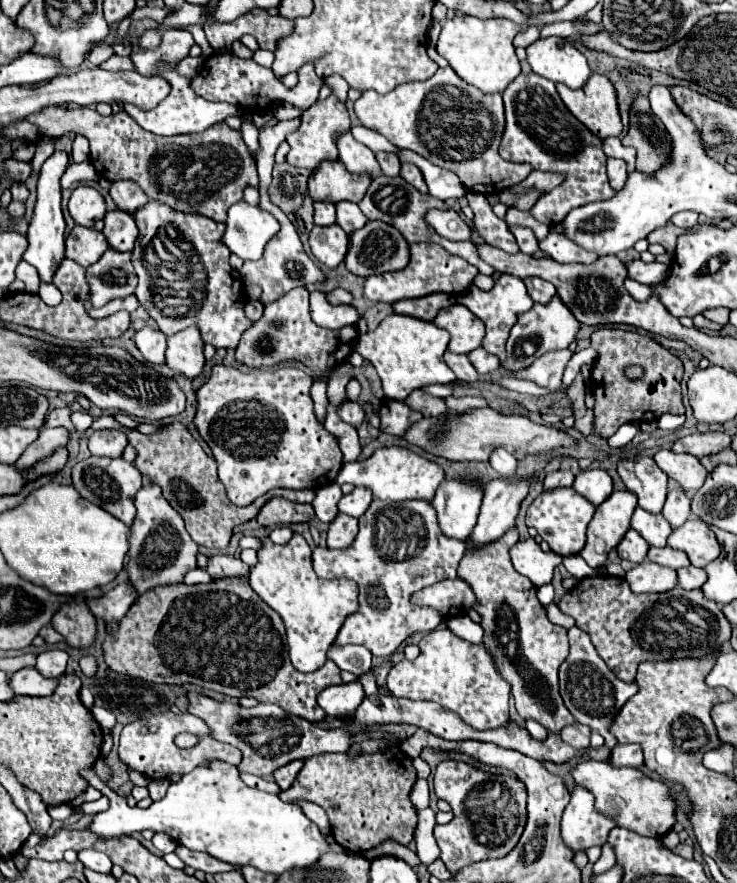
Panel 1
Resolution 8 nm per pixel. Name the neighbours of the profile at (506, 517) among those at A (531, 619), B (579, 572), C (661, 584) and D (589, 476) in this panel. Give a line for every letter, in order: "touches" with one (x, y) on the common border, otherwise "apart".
A: touches (491, 543)
B: apart
C: apart
D: apart

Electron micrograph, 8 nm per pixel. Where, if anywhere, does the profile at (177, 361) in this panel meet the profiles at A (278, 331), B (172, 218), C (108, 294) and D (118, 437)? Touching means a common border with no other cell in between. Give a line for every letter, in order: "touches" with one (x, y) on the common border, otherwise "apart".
A: apart
B: touches (186, 328)
C: apart
D: apart

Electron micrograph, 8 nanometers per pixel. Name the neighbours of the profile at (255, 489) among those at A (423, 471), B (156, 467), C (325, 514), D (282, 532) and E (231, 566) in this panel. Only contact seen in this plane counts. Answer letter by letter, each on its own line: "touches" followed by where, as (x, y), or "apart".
A: touches (338, 472)
B: touches (258, 496)
C: touches (325, 484)
D: apart
E: apart

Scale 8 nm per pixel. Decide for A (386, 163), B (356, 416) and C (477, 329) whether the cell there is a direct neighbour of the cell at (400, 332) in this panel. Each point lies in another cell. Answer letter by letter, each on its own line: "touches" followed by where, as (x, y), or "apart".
A: apart
B: apart
C: touches (445, 330)

